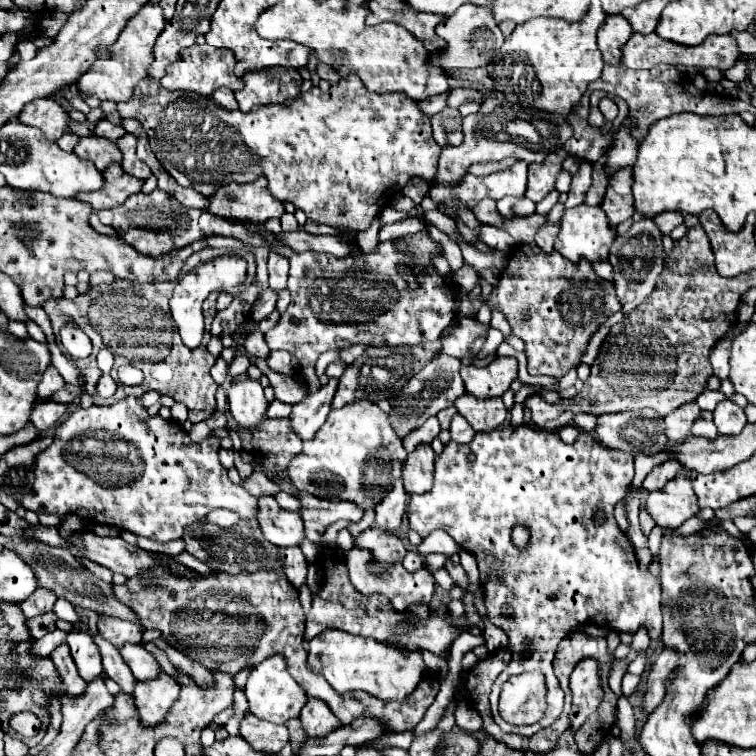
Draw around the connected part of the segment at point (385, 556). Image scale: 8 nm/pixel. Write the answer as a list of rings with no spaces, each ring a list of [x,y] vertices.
[[[377,526],[365,530],[363,534],[359,534],[355,538],[355,546],[357,548],[367,548],[373,552],[377,564],[373,566],[375,570],[379,568],[389,568],[393,562],[401,562],[403,556],[407,554],[407,548],[403,544],[403,540],[389,532],[389,530],[381,530]]]

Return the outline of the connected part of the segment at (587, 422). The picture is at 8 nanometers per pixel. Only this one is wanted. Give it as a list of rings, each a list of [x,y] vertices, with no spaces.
[[[577,414],[577,418],[573,418],[573,426],[579,428],[581,432],[593,432],[595,422],[597,422],[597,416],[591,416],[591,414]]]

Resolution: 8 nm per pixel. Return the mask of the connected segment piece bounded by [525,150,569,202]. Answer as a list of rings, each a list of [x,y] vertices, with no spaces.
[[[565,150],[551,152],[541,164],[529,164],[529,184],[525,196],[533,202],[543,200],[553,188],[555,188],[555,178],[561,172],[561,164],[569,154]]]

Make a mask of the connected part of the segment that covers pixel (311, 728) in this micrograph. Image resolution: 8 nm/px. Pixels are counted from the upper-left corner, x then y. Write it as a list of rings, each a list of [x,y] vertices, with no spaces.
[[[309,698],[309,702],[301,710],[301,724],[307,738],[323,738],[325,734],[341,726],[341,722],[333,718],[333,712],[329,710],[329,706],[317,698]]]

